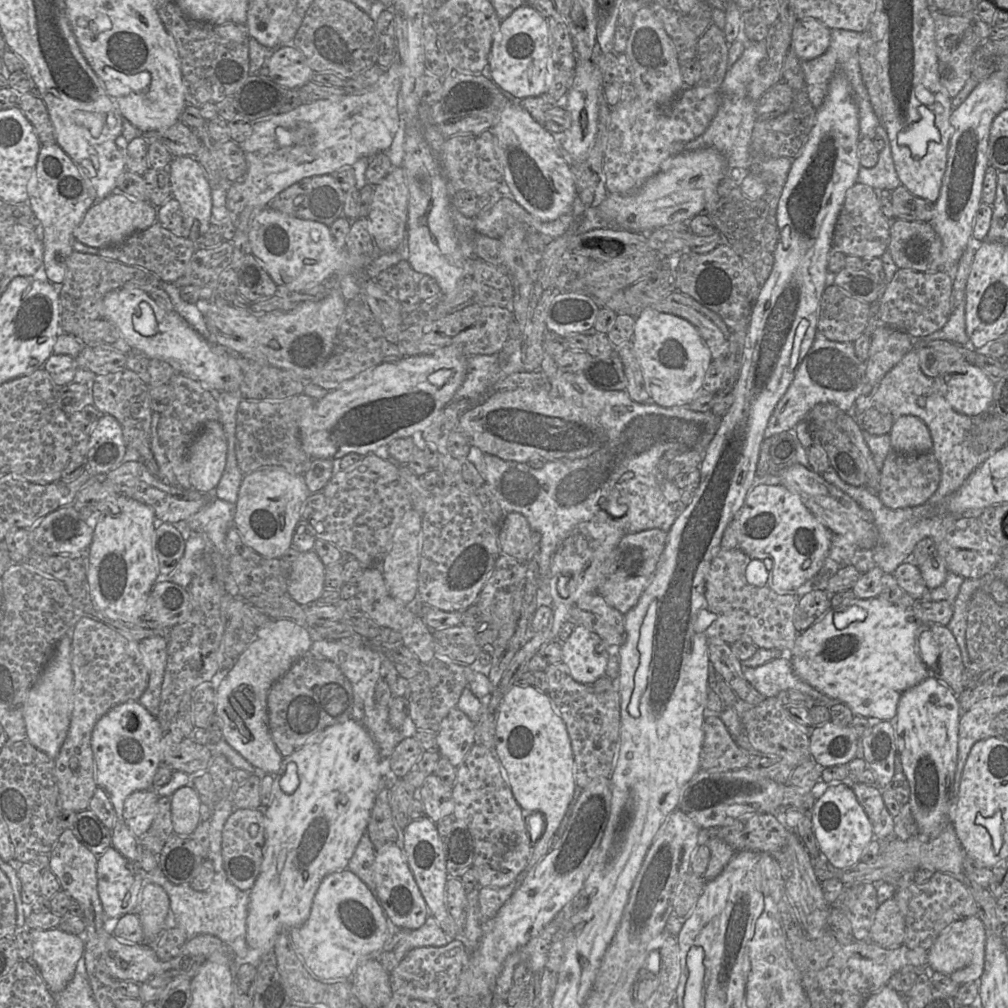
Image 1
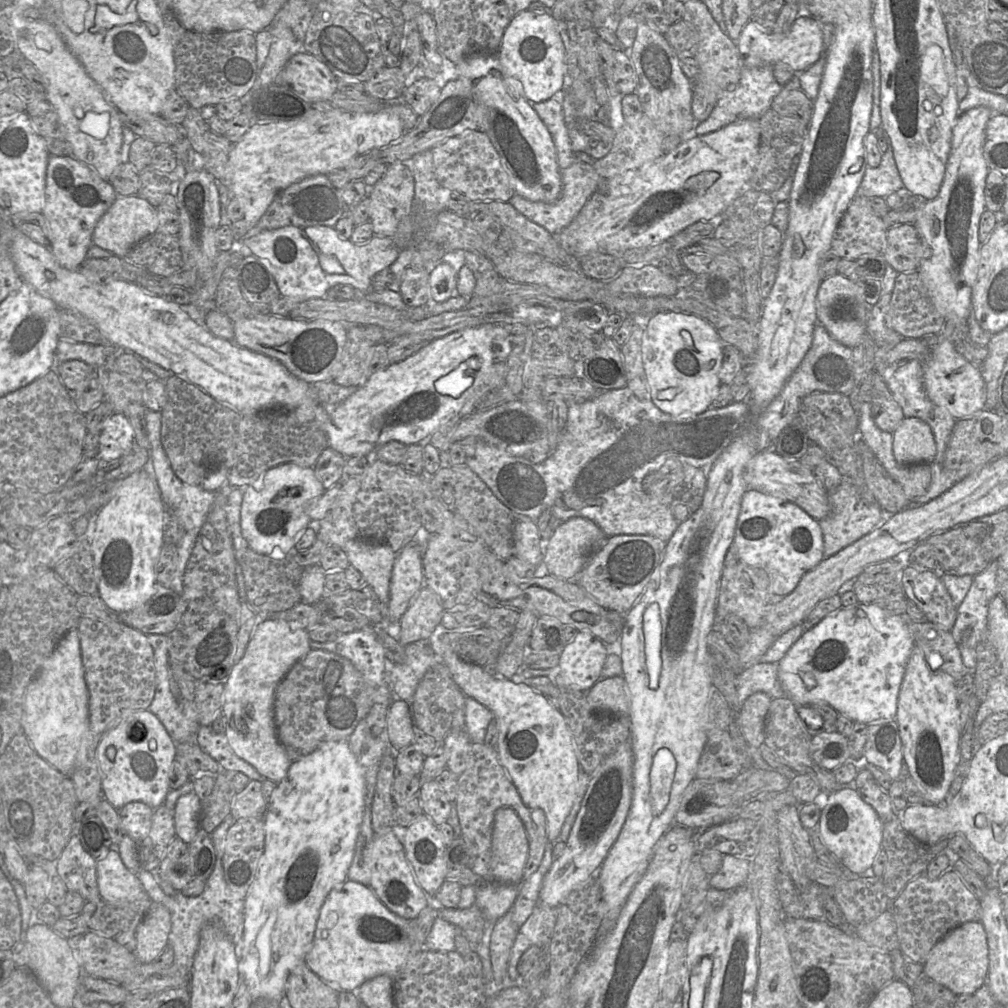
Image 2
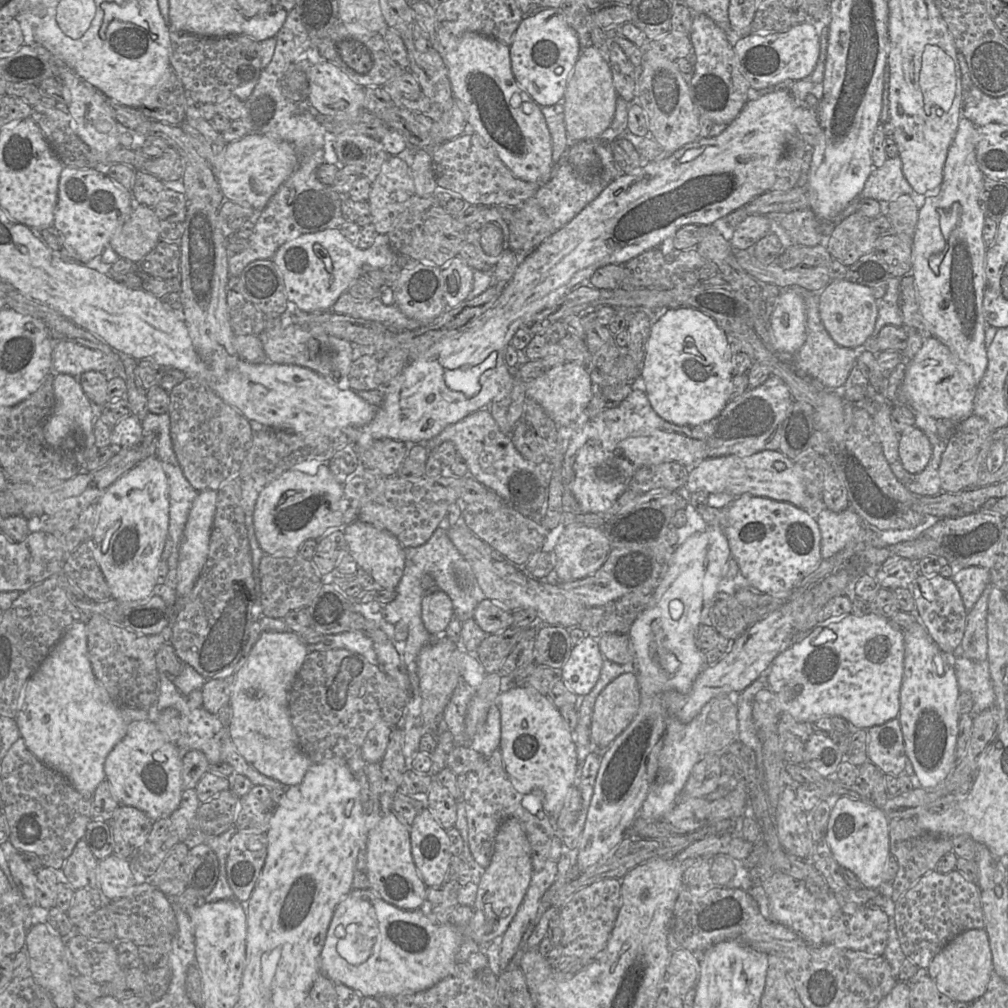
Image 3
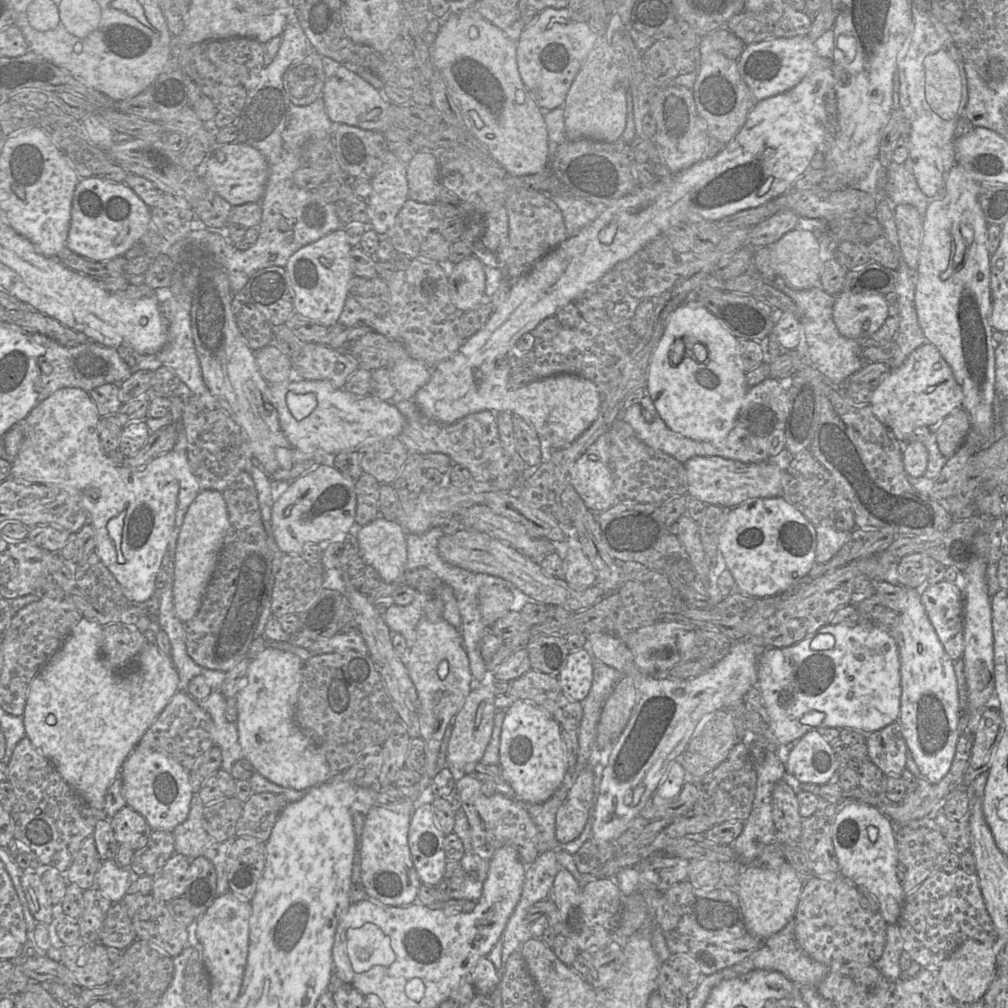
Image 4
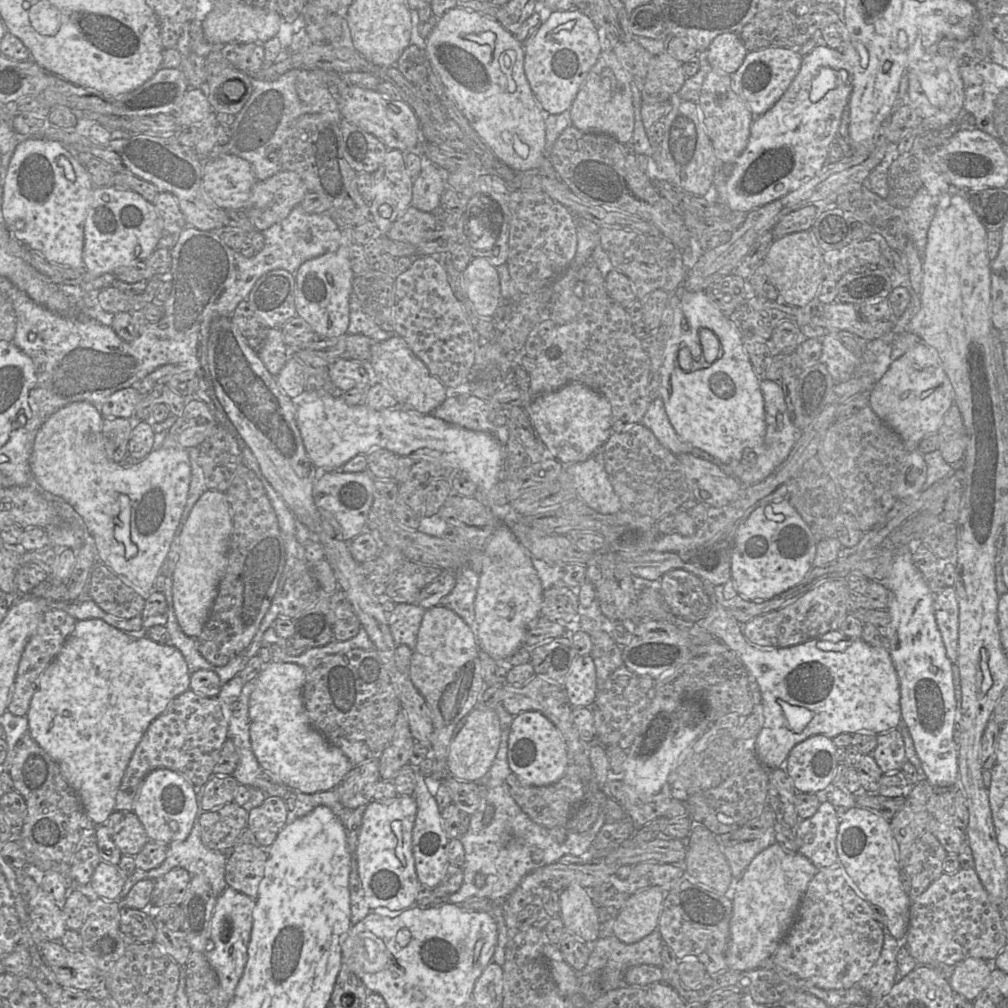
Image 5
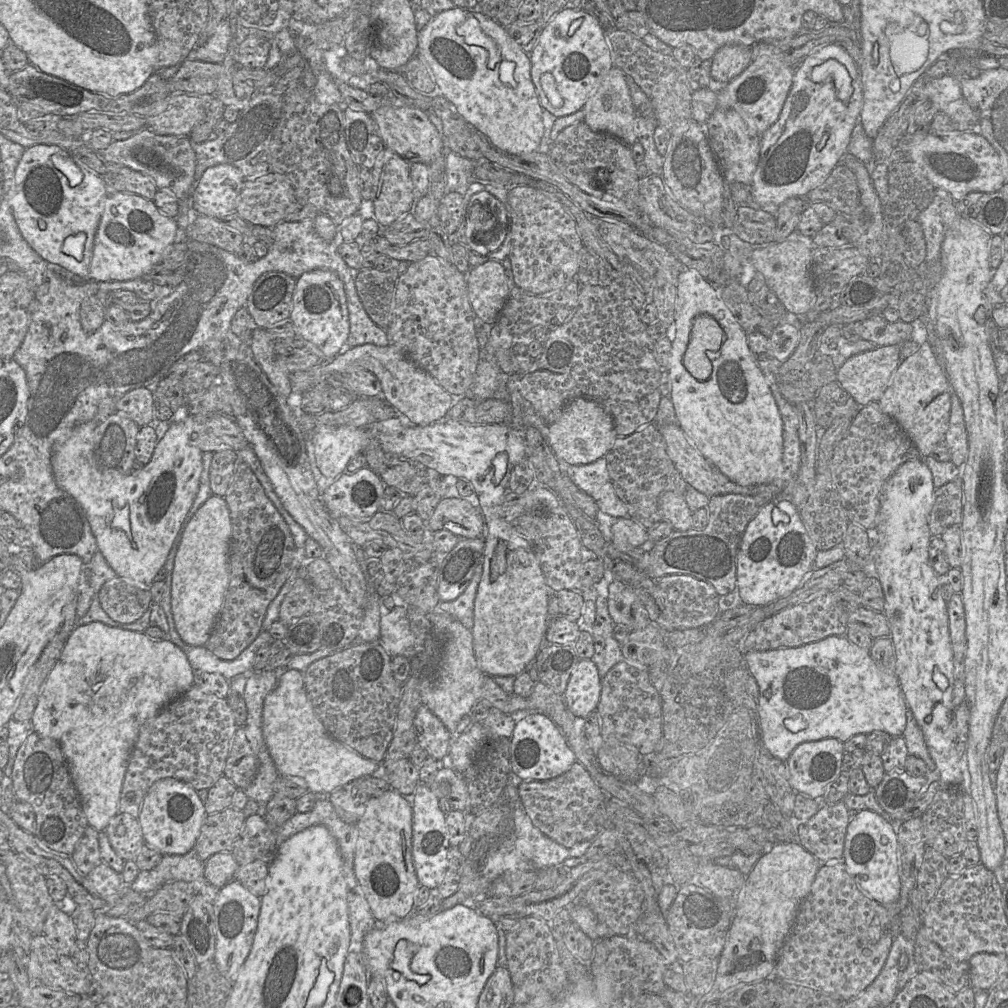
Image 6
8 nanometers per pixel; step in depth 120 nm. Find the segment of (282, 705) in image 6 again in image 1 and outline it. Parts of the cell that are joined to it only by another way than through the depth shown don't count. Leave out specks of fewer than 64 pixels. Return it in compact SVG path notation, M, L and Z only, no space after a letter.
M271 619L257 628L256 634L246 649L215 690L215 713L222 721L225 741L242 755L248 762L270 774L276 774L283 757L278 752L270 734L268 724L267 696L273 684L280 679L302 656L309 653L312 639L309 628L290 619Z

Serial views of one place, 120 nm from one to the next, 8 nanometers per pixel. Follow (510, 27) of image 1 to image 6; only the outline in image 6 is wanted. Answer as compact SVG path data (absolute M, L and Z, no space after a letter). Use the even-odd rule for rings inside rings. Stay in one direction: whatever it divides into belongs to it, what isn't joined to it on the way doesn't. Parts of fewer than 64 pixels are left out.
M563 8L542 30L534 49L529 53L531 80L540 105L553 116L562 117L583 109L589 97L614 66L606 33L595 15L582 9ZM544 73L553 75L563 104L553 106L542 88L540 79Z

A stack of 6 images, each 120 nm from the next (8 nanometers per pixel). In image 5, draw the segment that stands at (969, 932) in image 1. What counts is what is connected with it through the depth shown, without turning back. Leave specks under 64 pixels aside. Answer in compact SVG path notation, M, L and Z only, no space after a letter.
M966 958L954 966L949 984L956 994L973 1002L989 985L993 964L980 958Z

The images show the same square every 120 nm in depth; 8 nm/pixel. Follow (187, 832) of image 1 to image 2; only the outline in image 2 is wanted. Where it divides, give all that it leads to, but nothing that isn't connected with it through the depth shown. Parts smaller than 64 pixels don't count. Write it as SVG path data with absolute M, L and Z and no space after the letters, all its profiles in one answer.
M193 791L178 798L174 809L176 836L189 844L200 829L199 815L202 802Z

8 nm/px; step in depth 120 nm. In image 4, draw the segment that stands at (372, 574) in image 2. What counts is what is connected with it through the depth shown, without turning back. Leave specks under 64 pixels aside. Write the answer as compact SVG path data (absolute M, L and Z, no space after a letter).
M377 517L356 534L359 556L375 568L383 581L401 581L406 571L407 534L398 522Z

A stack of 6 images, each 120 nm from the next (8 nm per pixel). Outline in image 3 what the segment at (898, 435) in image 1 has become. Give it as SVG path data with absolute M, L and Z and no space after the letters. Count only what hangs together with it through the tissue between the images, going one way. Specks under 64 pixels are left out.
M916 426L900 434L899 457L904 469L911 474L921 473L930 462L931 444L927 436Z

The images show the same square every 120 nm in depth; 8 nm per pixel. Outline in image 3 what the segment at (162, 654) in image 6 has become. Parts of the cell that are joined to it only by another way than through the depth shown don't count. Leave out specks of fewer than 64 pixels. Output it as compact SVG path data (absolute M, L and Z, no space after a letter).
M86 620L76 621L69 626L61 639L53 647L46 658L41 662L38 668L34 671L24 686L22 692L22 699L19 704L19 711L16 717L16 722L20 731L21 737L24 739L28 749L46 766L57 771L63 777L65 777L70 784L75 787L82 794L91 794L95 792L98 785L106 779L104 771L104 763L107 755L115 747L115 745L121 741L127 734L129 725L137 720L152 719L156 713L156 707L154 710L139 710L130 708L120 708L111 699L106 689L94 676L92 666L88 656L87 650L87 633L86 633Z

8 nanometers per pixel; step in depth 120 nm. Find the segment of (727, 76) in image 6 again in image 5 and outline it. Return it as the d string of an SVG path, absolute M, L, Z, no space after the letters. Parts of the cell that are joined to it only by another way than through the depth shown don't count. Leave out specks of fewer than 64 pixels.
M723 33L711 42L708 60L712 70L732 76L743 64L748 52L739 34Z

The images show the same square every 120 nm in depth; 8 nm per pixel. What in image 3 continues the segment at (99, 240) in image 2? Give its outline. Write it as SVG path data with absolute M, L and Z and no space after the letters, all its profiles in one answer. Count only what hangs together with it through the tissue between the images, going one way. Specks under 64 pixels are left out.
M135 203L126 221L111 237L111 247L120 258L139 263L161 240L154 208Z

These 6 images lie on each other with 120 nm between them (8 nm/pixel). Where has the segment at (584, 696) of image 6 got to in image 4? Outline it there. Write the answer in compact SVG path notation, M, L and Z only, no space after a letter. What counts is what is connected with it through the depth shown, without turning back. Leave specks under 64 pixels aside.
M585 648L568 655L558 680L562 692L570 699L582 702L588 696L593 681L593 660Z

